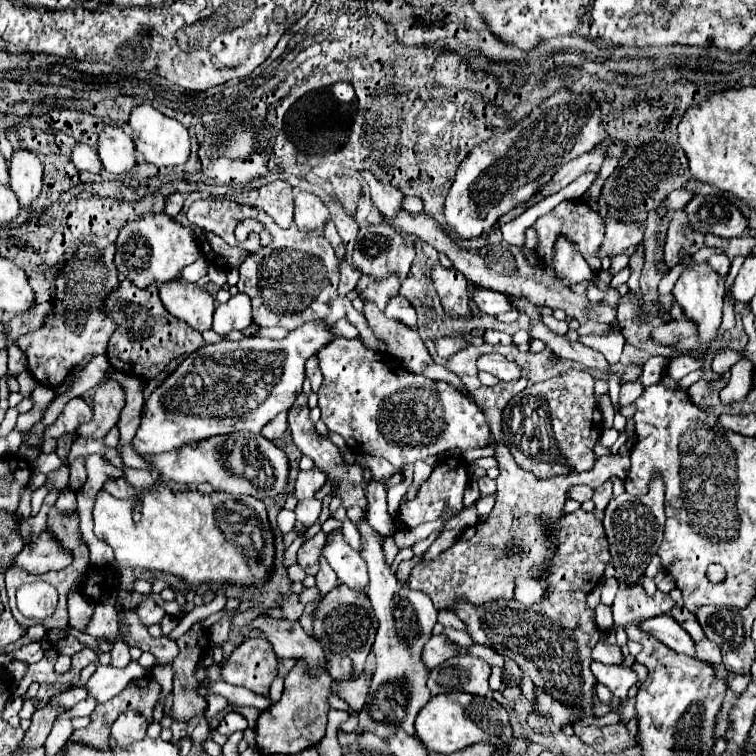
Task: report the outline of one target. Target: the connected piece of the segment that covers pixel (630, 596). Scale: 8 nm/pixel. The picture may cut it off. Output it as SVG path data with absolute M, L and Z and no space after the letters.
M641 583L635 585L619 585L615 603L613 603L613 619L615 625L631 625L635 621L643 621L647 617L657 617L659 613L669 613L675 601L671 595L657 591L655 595L645 595Z

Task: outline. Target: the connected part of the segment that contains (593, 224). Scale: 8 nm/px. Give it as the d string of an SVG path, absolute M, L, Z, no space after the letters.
M571 199L571 201L561 201L555 209L551 209L547 215L539 217L531 229L535 229L537 237L539 237L539 243L535 247L535 253L537 257L545 263L545 265L551 265L553 261L553 255L555 255L555 241L559 235L567 237L571 241L571 245L575 247L575 251L579 251L585 261L591 265L591 269L597 273L601 269L601 257L599 257L599 247L603 243L603 237L605 237L605 223L603 219L599 217L597 211L593 211L583 199Z

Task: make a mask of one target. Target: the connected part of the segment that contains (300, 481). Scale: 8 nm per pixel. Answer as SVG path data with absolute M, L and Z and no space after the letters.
M316 466L308 471L300 471L295 484L297 499L309 499L309 497L313 497L315 491L319 487L323 487L326 479L326 475Z

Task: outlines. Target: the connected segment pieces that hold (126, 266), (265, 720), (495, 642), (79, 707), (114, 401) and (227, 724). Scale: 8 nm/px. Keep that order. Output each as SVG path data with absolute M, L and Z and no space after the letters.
M165 211L147 215L147 217L137 217L135 221L127 223L119 231L115 249L117 249L115 265L117 265L119 273L139 287L147 287L147 269L149 269L149 285L151 285L151 281L161 285L163 281L177 279L179 271L183 267L187 267L189 263L197 261L201 255L195 231L189 227L183 227Z
M297 661L295 667L289 671L285 677L285 691L277 703L267 707L259 721L257 721L257 747L261 755L291 755L299 753L305 749L315 747L321 743L325 737L325 725L327 725L327 713L329 713L329 703L327 695L331 689L331 675L327 669L319 667L315 673L305 673L309 671L305 661Z
M577 509L575 513L563 515L557 521L551 521L545 515L537 517L539 523L545 523L545 527L551 531L553 535L553 543L557 545L557 551L547 567L547 575L543 577L543 583L547 587L547 597L541 599L537 605L521 605L515 599L497 599L485 605L473 605L467 601L457 601L451 611L465 623L465 631L467 635L479 643L479 645L487 645L491 649L495 649L497 653L511 657L525 675L529 675L533 679L533 683L547 691L551 697L559 699L559 701L567 701L567 705L583 705L583 709L587 709L587 705L591 705L591 697L593 693L601 699L601 701L609 701L611 699L611 691L597 681L597 689L595 689L595 677L589 669L591 665L591 651L599 641L599 629L595 623L595 613L587 607L587 595L595 589L595 585L601 581L605 565L611 561L609 555L609 543L601 525L601 519L595 513L587 513L583 509Z
M87 697L85 701L79 701L75 707L73 707L73 717L85 717L85 715L91 715L93 709L95 709L97 701L93 697Z
M109 379L97 387L93 399L93 419L77 429L81 437L105 437L109 433L109 429L119 421L119 413L125 405L125 391L115 379Z
M229 713L229 715L225 715L223 717L223 721L219 723L219 727L217 727L217 731L219 733L223 733L223 735L231 735L231 733L235 733L235 731L245 731L247 729L247 721L245 721L245 717L239 717L239 713Z

